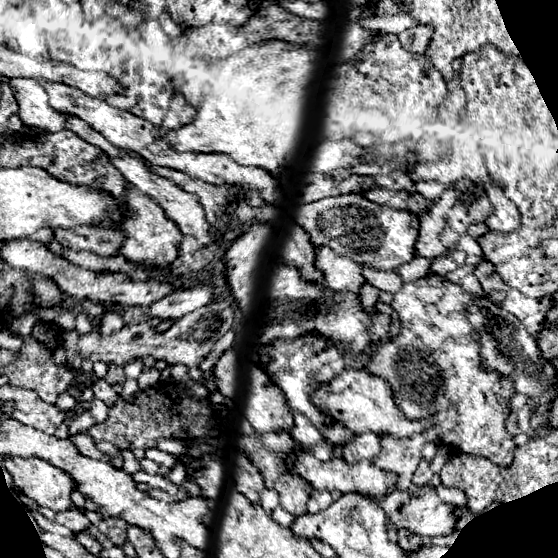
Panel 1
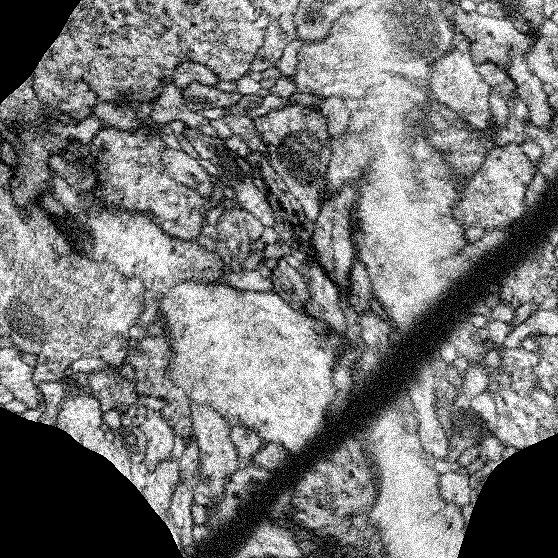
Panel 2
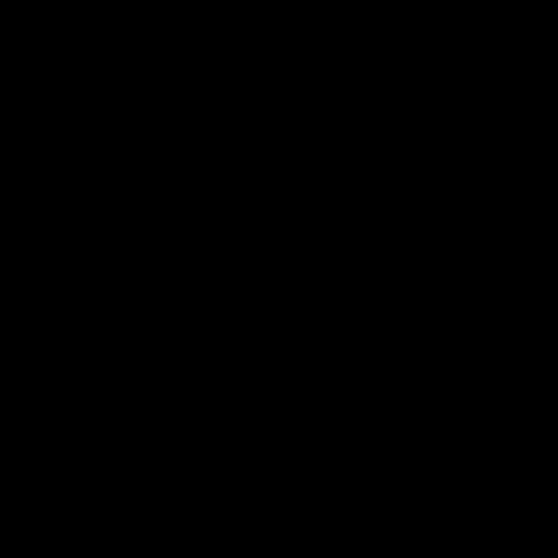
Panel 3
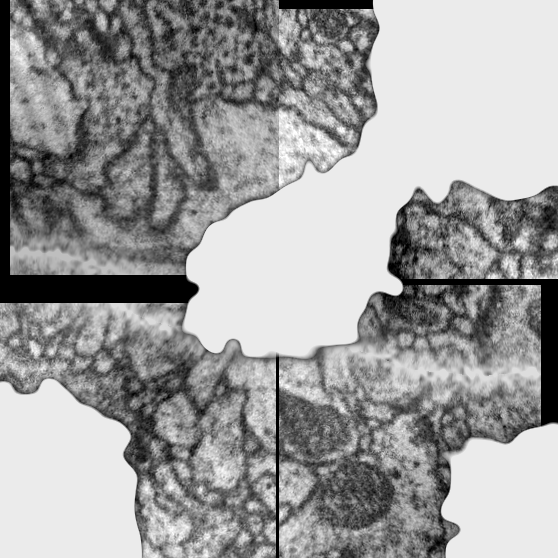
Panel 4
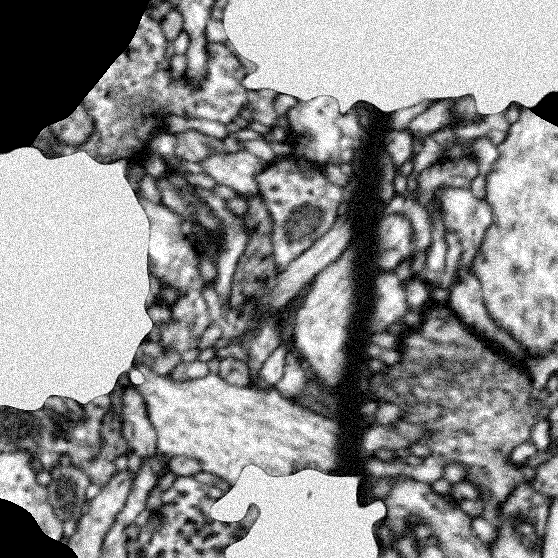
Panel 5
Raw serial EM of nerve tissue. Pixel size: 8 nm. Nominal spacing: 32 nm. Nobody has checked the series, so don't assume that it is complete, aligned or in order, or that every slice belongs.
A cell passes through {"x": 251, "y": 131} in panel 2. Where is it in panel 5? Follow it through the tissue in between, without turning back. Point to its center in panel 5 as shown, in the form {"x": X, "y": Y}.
{"x": 233, "y": 169}

